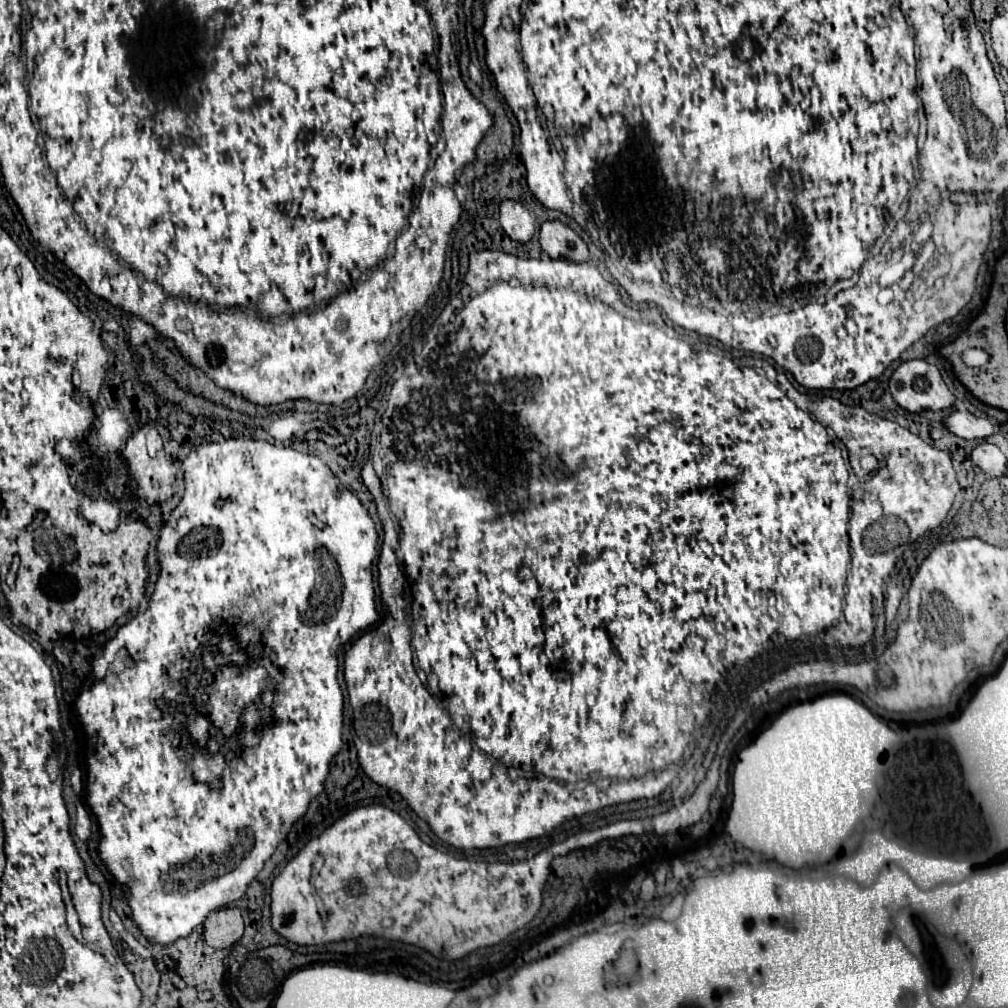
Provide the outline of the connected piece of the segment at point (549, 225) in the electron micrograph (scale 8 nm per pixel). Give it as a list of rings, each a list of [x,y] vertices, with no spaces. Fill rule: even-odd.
[[[545,221],[541,225],[541,237],[539,243],[545,253],[549,253],[553,259],[569,259],[575,263],[589,259],[589,249],[585,241],[565,223],[561,221]]]

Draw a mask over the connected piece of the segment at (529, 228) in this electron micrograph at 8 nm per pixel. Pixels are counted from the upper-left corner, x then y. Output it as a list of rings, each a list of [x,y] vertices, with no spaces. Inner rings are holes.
[[[513,199],[501,201],[501,215],[499,215],[501,227],[505,233],[519,243],[527,243],[535,233],[535,217]]]

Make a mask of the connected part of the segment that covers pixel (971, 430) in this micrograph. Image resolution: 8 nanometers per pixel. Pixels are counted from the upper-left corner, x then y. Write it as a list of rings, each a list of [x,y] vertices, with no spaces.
[[[955,411],[947,417],[947,429],[963,439],[987,439],[995,433],[995,427],[989,419],[975,417],[969,411]]]

